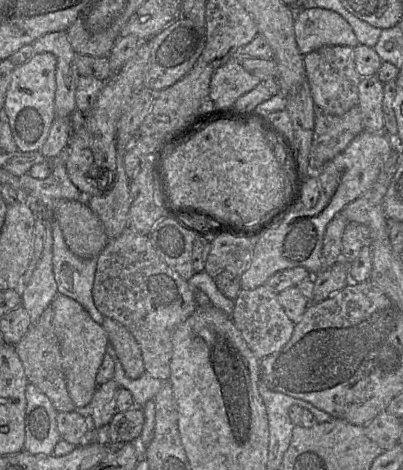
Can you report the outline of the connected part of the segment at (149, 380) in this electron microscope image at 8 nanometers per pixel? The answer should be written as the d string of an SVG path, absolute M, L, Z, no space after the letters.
M110 343L106 348L106 353L108 353L115 362L113 379L120 387L125 388L132 394L135 406L142 407L145 403L154 399L164 381L153 378L146 372L137 379L131 379L125 374L123 366Z

